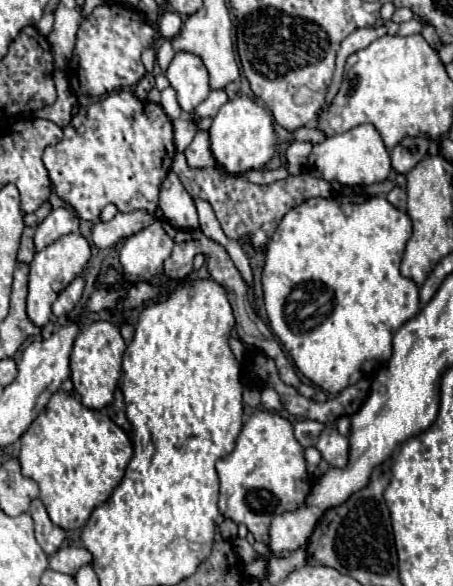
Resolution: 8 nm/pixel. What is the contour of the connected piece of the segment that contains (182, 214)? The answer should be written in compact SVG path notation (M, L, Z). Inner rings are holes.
M170 171L160 189L160 209L164 219L176 229L198 229L196 205L188 191L182 187L180 179Z

